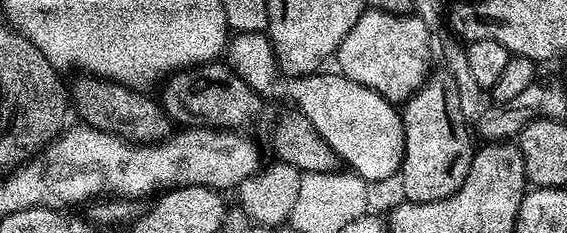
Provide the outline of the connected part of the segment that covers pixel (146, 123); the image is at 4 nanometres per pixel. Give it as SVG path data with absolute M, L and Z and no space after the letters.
M81 77L81 78L85 78L85 79L75 80L73 85L71 83L71 107L74 112L75 110L77 110L78 117L76 118L80 120L82 124L94 127L95 129L109 131L111 134L121 135L123 138L136 144L159 143L166 138L167 132L170 130L170 128L168 129L168 127L171 127L171 120L169 116L166 115L164 106L162 106L162 104L158 102L158 100L156 103L156 101L153 100L151 96L144 95L143 92L137 91L141 89L134 89L132 86L126 85L124 83L114 83L112 79L103 79L100 77Z

